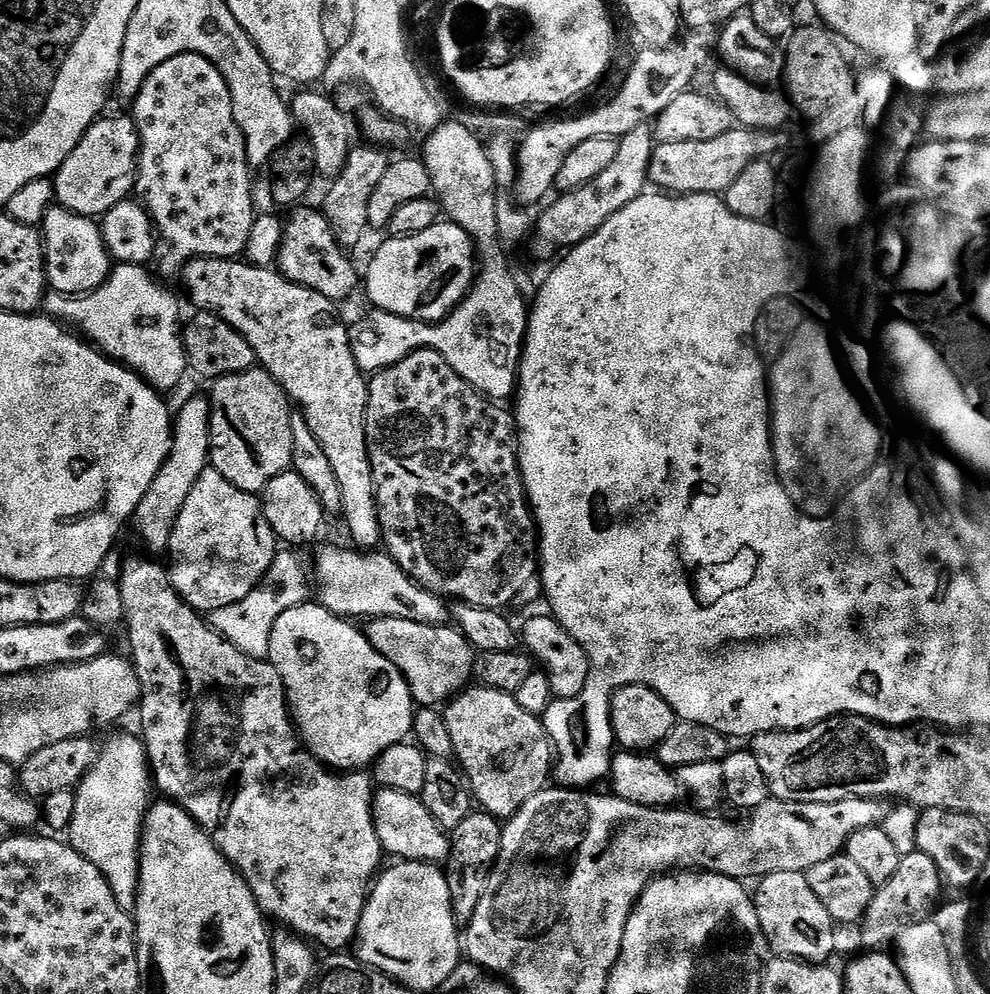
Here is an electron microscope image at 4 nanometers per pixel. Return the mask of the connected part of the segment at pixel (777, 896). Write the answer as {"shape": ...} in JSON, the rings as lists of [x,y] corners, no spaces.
{"shape":[[[775,872],[769,876],[759,877],[756,893],[750,896],[751,907],[756,907],[756,920],[760,923],[760,932],[768,939],[773,953],[784,958],[803,960],[817,966],[823,965],[824,960],[832,952],[832,927],[834,921],[827,910],[818,902],[818,898],[810,890],[802,872]]]}

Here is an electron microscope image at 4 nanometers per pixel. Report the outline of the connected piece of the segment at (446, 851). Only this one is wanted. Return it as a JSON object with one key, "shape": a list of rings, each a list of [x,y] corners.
{"shape":[[[392,788],[379,789],[373,795],[372,818],[380,847],[387,855],[390,853],[400,860],[419,860],[435,864],[449,859],[451,839],[428,813],[419,797],[407,792],[394,791]]]}

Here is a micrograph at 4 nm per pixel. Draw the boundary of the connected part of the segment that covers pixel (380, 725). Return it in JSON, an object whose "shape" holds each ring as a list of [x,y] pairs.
{"shape":[[[305,602],[278,614],[266,645],[267,663],[284,683],[290,719],[303,747],[332,770],[360,770],[363,764],[371,765],[376,757],[411,733],[414,715],[412,692],[404,677],[390,670],[388,661],[373,651],[365,635],[348,624],[347,619],[335,616],[323,604]]]}

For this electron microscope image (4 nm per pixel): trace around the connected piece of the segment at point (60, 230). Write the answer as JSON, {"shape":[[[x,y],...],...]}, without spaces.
{"shape":[[[59,206],[49,207],[42,217],[42,245],[46,261],[47,287],[62,296],[75,298],[97,287],[114,267],[114,261],[108,255],[108,248],[105,247],[104,238],[100,233],[100,224],[93,217],[79,216]]]}

